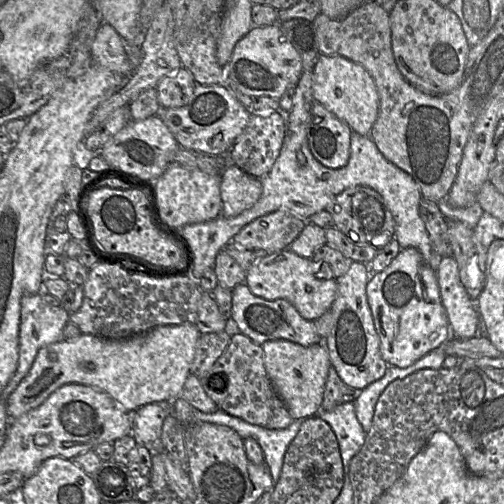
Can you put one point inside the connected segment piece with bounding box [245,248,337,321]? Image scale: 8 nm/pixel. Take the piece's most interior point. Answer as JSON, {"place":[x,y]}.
{"place":[285,275]}

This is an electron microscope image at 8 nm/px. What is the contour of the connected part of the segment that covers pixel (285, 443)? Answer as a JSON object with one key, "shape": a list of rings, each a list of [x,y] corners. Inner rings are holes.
{"shape":[[[221,409],[213,413],[193,410],[193,423],[209,422],[227,426],[235,430],[242,439],[254,438],[263,450],[264,462],[271,473],[274,485],[279,480],[287,448],[298,434],[303,420],[296,419],[284,429],[267,429],[231,416]]]}

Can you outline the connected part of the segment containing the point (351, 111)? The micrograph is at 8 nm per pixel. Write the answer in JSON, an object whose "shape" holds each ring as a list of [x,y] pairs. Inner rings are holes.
{"shape":[[[322,54],[313,71],[313,97],[352,131],[370,137],[378,117],[380,100],[373,78],[362,65],[340,55]]]}

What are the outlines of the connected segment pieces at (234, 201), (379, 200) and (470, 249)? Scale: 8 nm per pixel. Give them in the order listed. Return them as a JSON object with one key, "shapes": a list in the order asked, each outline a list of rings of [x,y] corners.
{"shapes":[[[[236,164],[225,167],[221,173],[220,192],[222,211],[220,215],[236,217],[251,208],[262,195],[262,183]]],[[[367,186],[348,188],[337,195],[326,207],[333,219],[334,227],[359,244],[370,243],[378,235],[394,235],[395,220],[383,197]]],[[[449,221],[448,242],[457,262],[460,280],[469,297],[476,302],[485,284],[487,249],[471,227],[458,221]]]]}

